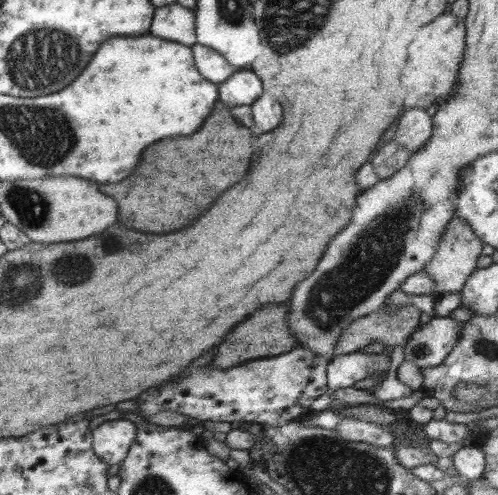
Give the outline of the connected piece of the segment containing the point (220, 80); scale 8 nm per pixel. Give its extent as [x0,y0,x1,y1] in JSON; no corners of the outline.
[194,42,235,85]

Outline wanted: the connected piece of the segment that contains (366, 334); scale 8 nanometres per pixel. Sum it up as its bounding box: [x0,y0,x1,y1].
[333,302,426,358]

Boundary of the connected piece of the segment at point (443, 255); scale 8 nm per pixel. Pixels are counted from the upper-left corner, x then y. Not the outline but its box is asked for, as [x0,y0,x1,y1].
[423,217,482,298]

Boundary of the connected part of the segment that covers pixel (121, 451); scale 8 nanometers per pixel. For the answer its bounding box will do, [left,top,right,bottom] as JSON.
[91,418,138,466]

